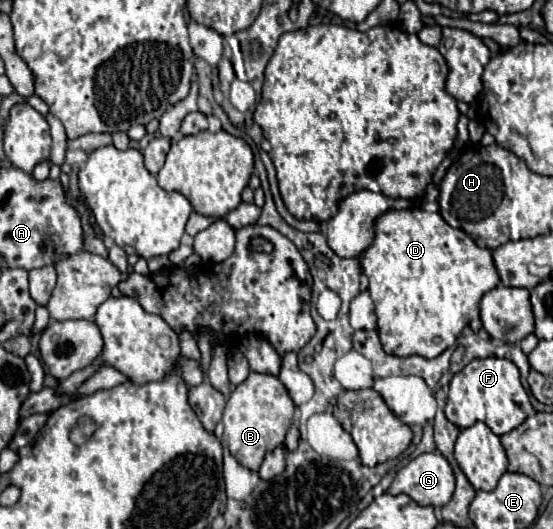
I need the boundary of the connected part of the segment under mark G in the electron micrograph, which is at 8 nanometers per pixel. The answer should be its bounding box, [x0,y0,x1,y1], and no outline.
[390,452,454,506]

